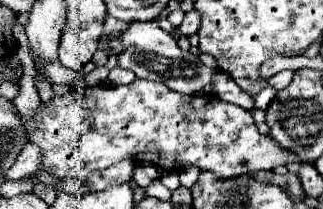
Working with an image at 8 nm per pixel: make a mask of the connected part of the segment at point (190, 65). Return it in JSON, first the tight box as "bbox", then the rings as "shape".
{"bbox":[119,21,219,95],"shape":[[[147,21],[147,23],[131,23],[129,29],[119,37],[123,39],[125,51],[119,55],[119,67],[131,69],[137,77],[141,79],[153,79],[165,83],[171,91],[185,93],[185,95],[211,95],[211,83],[213,75],[219,69],[207,67],[199,61],[197,55],[191,51],[183,51],[177,41],[171,37],[171,33],[165,33],[157,21]]]}

